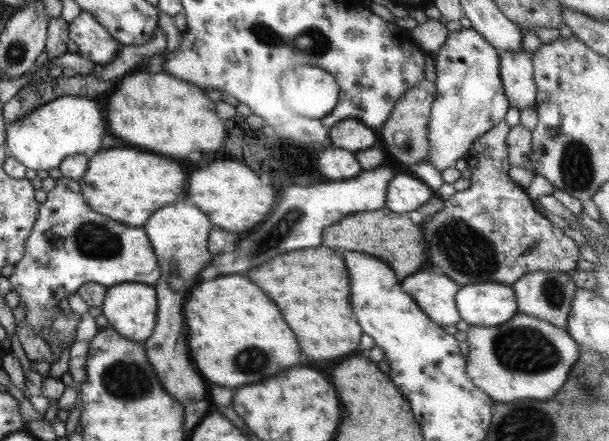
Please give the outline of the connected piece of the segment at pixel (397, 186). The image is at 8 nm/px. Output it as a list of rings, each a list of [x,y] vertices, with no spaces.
[[[394,174],[387,182],[385,206],[395,212],[411,212],[431,198],[431,189],[411,174]]]

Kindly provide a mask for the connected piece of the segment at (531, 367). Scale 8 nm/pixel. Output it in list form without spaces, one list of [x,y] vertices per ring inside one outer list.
[[[520,313],[504,324],[469,326],[466,337],[469,347],[464,356],[467,376],[494,403],[511,402],[517,398],[551,398],[563,386],[563,380],[579,354],[579,346],[565,330]]]

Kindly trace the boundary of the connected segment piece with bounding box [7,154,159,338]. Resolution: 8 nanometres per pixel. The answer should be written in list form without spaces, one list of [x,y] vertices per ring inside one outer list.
[[[83,154],[61,161],[58,169],[62,177],[55,180],[53,188],[46,192],[46,199],[37,207],[24,255],[7,278],[11,291],[17,293],[19,304],[25,308],[25,320],[39,338],[50,327],[51,308],[57,308],[61,298],[75,294],[81,284],[93,282],[109,288],[133,281],[153,287],[159,278],[144,228],[115,222],[87,206],[78,183],[86,171],[87,161],[88,155]]]

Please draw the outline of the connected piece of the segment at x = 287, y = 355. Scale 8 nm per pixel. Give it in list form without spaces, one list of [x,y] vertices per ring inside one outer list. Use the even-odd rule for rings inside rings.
[[[237,274],[198,282],[201,284],[191,290],[183,306],[183,318],[189,356],[207,382],[237,388],[257,384],[285,368],[301,364],[293,332],[281,320],[275,304],[255,284]],[[259,354],[265,358],[259,358]]]

